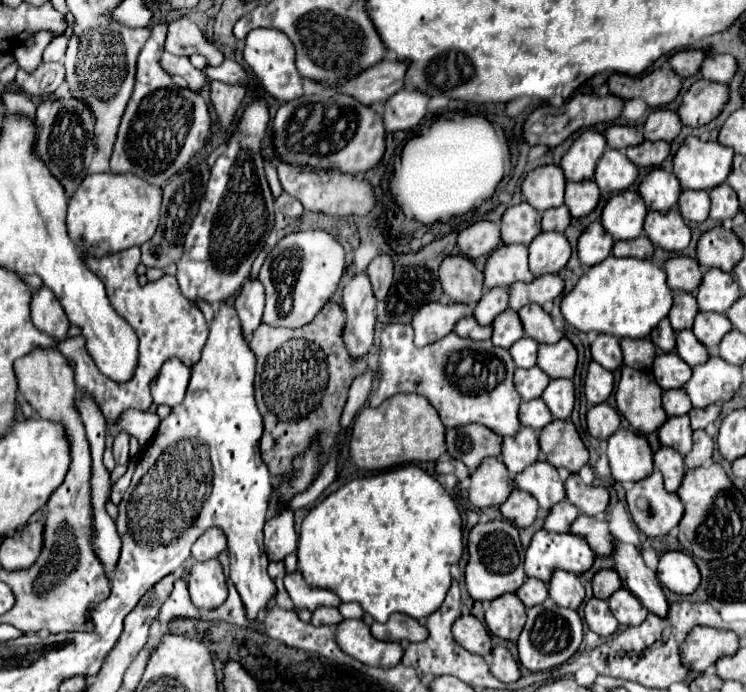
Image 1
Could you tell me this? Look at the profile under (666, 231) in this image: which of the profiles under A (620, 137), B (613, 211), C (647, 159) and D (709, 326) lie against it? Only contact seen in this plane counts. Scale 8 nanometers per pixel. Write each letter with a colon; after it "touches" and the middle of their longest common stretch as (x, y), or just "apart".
A: apart
B: touches (643, 222)
C: apart
D: apart

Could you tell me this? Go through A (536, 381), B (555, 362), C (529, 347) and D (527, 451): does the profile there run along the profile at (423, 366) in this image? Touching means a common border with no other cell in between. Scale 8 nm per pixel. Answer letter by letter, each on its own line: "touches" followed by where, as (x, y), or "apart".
A: touches (514, 385)
B: apart
C: touches (511, 357)
D: touches (514, 434)

